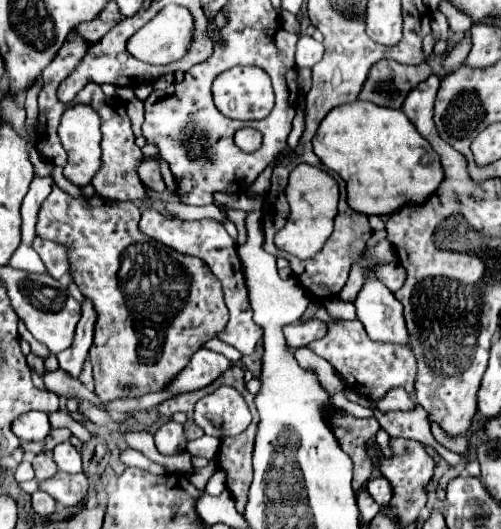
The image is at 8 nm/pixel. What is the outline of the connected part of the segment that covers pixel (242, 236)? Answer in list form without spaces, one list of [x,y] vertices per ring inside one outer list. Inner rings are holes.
[[[226,210],[226,216],[230,222],[236,224],[238,228],[238,242],[244,244],[246,238],[248,238],[248,232],[246,232],[246,212],[242,210]]]

